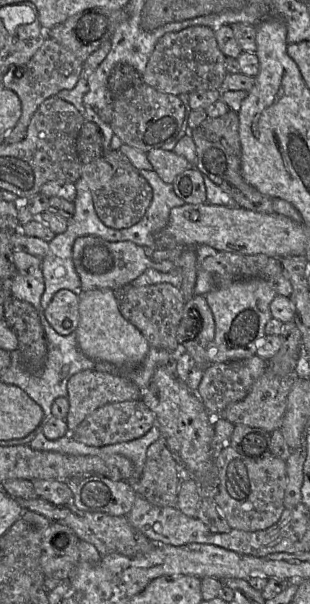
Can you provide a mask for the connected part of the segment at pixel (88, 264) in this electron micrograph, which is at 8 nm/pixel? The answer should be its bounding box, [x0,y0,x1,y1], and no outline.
[72,236,176,291]

